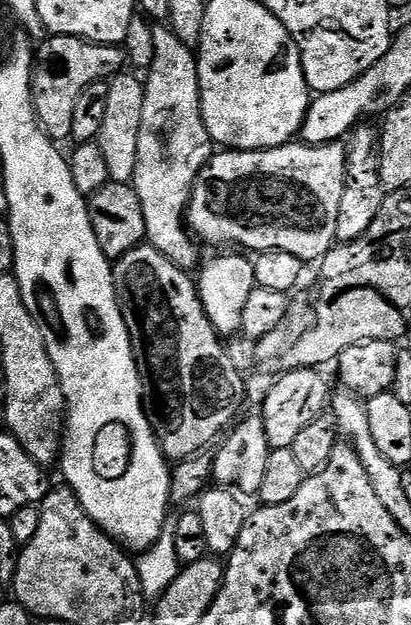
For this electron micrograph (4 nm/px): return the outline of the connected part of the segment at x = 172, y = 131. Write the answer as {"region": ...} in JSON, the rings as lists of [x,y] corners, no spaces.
{"region":[[[158,24],[154,28],[150,34],[154,59],[150,62],[150,75],[144,78],[144,104],[140,112],[132,185],[144,212],[145,241],[171,262],[186,268],[194,258],[196,245],[184,221],[190,189],[212,157],[212,143],[202,119],[195,51],[191,47],[189,50],[169,30],[169,25]]]}

